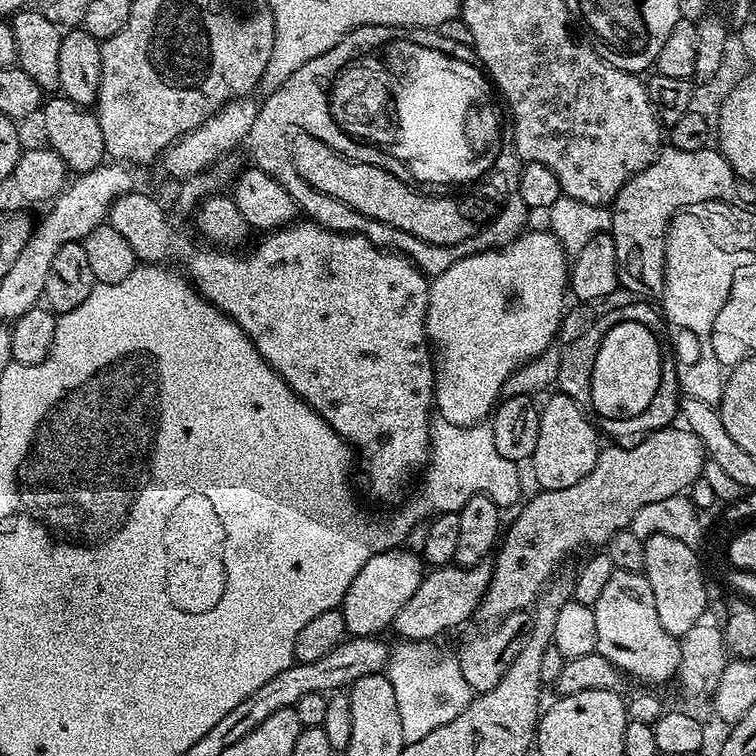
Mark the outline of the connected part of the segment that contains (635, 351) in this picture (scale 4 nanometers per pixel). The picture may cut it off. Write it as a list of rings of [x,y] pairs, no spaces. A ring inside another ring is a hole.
[[[627,318],[621,319],[621,324],[613,323],[602,338],[602,346],[594,358],[594,378],[592,379],[591,411],[597,412],[597,417],[606,419],[628,419],[642,414],[654,399],[654,392],[659,386],[660,347],[654,334],[644,324]]]

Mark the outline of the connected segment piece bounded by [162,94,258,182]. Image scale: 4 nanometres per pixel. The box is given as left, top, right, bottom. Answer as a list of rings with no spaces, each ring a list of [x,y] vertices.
[[[251,95],[241,96],[238,100],[229,100],[220,111],[206,118],[194,130],[180,137],[164,151],[162,163],[164,168],[177,182],[183,182],[193,176],[201,175],[219,156],[227,154],[238,144],[243,145],[250,134],[250,126],[254,126],[254,118],[258,107],[257,101]]]

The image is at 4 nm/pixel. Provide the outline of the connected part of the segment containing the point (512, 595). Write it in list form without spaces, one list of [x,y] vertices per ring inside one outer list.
[[[687,427],[658,429],[627,446],[629,448],[605,447],[598,462],[594,462],[594,470],[590,470],[582,482],[574,482],[574,486],[566,486],[566,490],[540,490],[537,496],[523,501],[524,509],[513,518],[509,528],[507,525],[495,549],[492,581],[478,609],[481,617],[503,618],[511,612],[531,609],[537,596],[557,575],[556,567],[571,552],[580,552],[587,544],[607,545],[615,532],[629,527],[631,520],[640,516],[642,506],[679,496],[703,477],[704,446]]]

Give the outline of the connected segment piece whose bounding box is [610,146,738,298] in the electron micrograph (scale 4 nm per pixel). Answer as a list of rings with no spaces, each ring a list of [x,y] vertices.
[[[712,146],[693,151],[665,147],[653,164],[648,164],[646,170],[634,174],[634,178],[630,178],[622,186],[622,190],[610,205],[610,231],[614,238],[614,246],[618,250],[619,287],[640,298],[659,297],[664,290],[664,237],[672,216],[687,204],[701,204],[707,200],[728,200],[735,184],[738,184],[738,180],[728,164],[728,159],[721,156]]]

